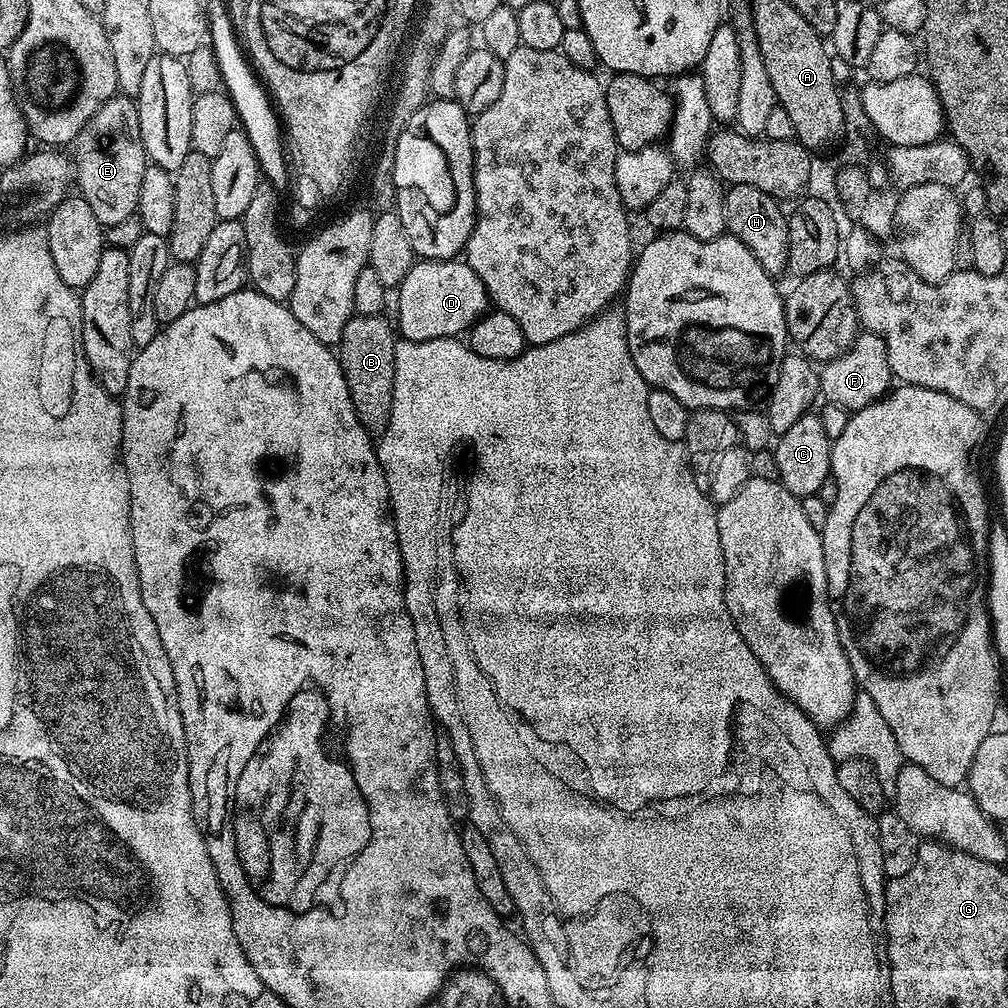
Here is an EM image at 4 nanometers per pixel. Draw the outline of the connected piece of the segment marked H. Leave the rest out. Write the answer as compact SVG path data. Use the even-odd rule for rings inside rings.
M745 184L731 185L724 193L724 201L726 202L726 226L730 235L738 238L738 242L742 242L742 246L746 246L746 250L750 250L754 258L758 258L758 266L762 266L762 270L766 270L773 278L779 277L779 272L783 273L788 267L788 216L780 209L781 201L754 186Z

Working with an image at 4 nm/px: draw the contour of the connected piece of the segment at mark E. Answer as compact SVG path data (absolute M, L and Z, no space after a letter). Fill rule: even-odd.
M117 94L107 100L76 135L70 156L74 161L74 184L80 187L78 195L90 202L94 218L105 229L137 215L138 190L150 161L140 133L140 110L133 97Z

